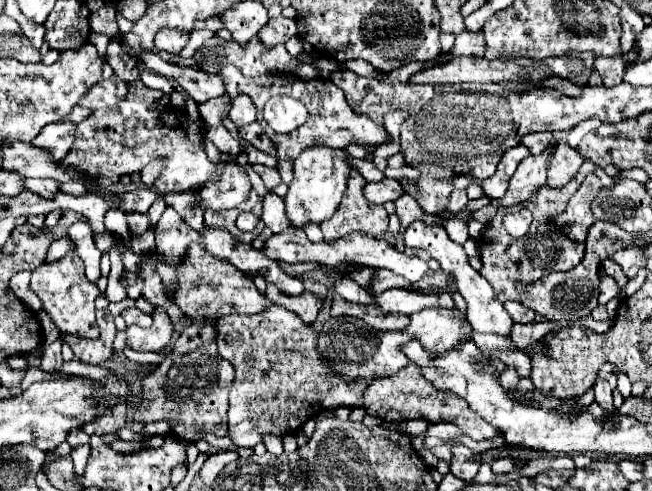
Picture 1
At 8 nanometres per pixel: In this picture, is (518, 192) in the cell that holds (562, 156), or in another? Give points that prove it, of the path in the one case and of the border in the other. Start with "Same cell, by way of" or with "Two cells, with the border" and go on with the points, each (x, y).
Two cells, with the border (546, 185), (546, 181), (548, 178), (547, 164), (554, 150), (553, 145)

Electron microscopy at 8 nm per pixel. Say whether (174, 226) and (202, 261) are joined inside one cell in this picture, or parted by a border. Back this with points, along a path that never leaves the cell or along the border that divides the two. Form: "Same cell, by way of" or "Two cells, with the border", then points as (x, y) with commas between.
Two cells, with the border (158, 257), (163, 262), (175, 265), (187, 251), (188, 245), (196, 241), (201, 243)

